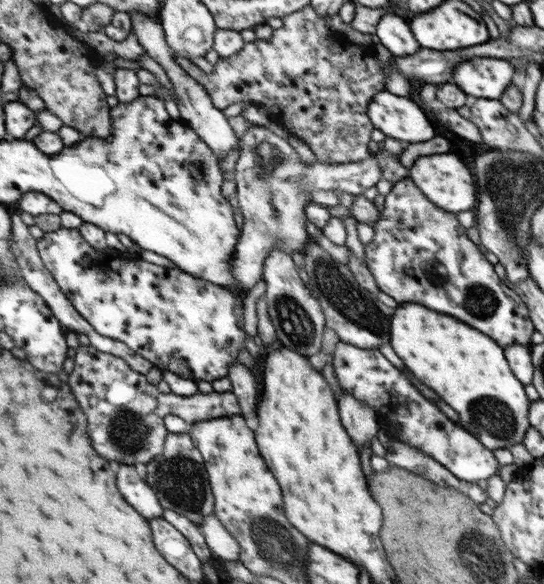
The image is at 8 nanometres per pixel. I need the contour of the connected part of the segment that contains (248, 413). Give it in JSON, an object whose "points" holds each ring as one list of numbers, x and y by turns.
{"points":[[240,362,229,365,227,375,232,381,232,393,236,395,237,402,242,410,242,417,250,419,256,415,256,393,258,393,258,383,251,370]]}

